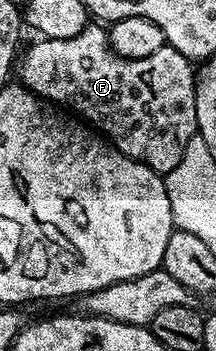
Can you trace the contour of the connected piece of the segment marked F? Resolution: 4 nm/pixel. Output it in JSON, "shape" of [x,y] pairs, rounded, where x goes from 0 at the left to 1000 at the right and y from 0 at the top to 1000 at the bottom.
{"shape":[[[449,63],[417,66],[412,77],[347,97],[347,108],[190,108],[167,120],[176,125],[144,128],[120,148],[111,140],[93,162],[93,236],[231,299],[278,302],[352,325],[380,345],[426,356],[463,385],[500,393],[528,422],[699,473],[722,490],[759,496],[829,473],[829,450],[847,450],[866,405],[917,385],[903,336],[903,194],[866,162],[829,154],[829,142],[769,131],[718,142],[718,154],[681,154],[681,165],[593,171],[509,140],[500,88]]]}

